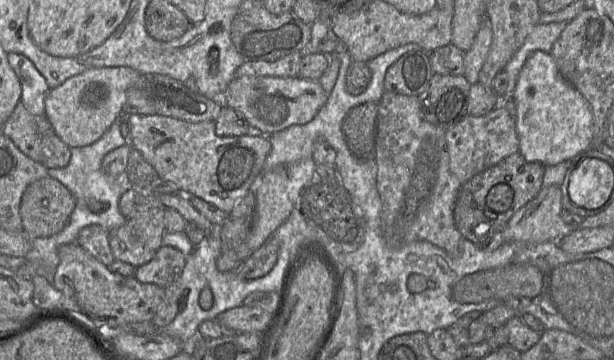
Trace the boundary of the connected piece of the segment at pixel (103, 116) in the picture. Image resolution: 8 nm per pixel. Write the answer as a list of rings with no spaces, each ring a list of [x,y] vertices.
[[[127,66],[88,69],[50,89],[45,115],[57,136],[70,148],[82,147],[101,138],[123,113],[126,92],[134,88],[141,74]]]

